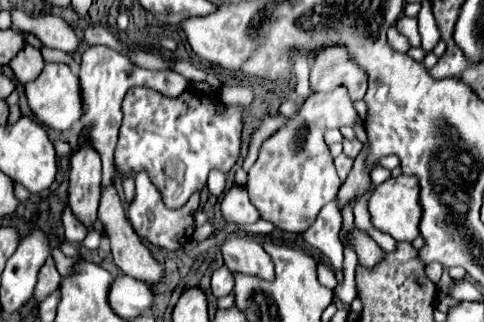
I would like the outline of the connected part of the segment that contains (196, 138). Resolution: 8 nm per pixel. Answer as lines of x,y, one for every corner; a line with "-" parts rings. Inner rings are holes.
132,87
122,103
124,121
114,153
116,169
122,177
128,171
146,169
152,183
160,187
164,203
172,209
184,205
188,197
206,185
208,171
218,167
228,173
240,155
242,107
228,107
224,115
214,111
212,103
204,103
194,89
180,97
166,97
148,87

